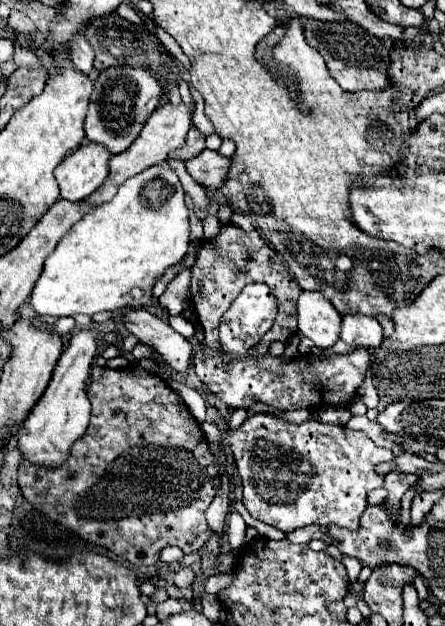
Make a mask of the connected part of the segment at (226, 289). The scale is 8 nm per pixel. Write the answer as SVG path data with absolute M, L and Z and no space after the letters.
M234 225L226 227L220 231L220 235L212 241L206 241L198 253L196 265L192 267L192 305L198 317L198 323L202 325L206 339L204 343L214 349L218 347L218 323L220 317L226 313L226 309L232 305L232 301L238 297L238 293L248 285L248 283L264 283L274 291L274 297L278 301L278 317L272 325L272 329L264 335L264 339L260 341L260 345L252 351L254 355L266 353L268 345L272 341L288 341L292 335L296 335L298 331L298 323L296 323L296 301L300 295L300 287L298 283L294 283L292 275L288 273L288 269L284 267L282 259L278 257L278 253L266 243L266 239L262 239L256 231L246 233Z

